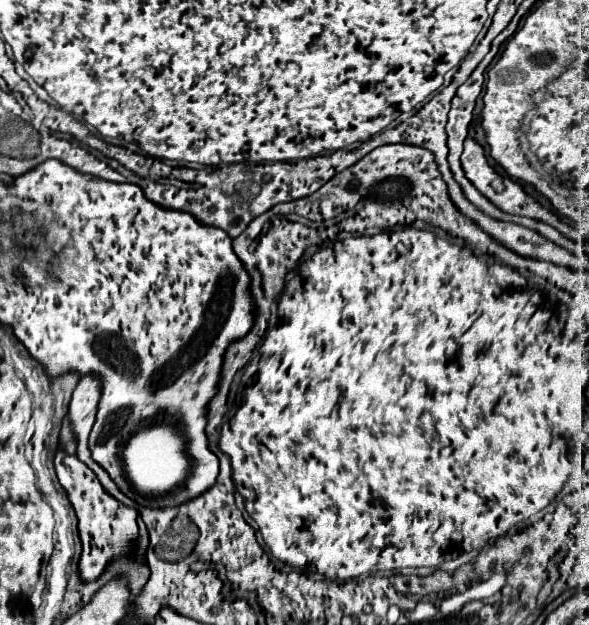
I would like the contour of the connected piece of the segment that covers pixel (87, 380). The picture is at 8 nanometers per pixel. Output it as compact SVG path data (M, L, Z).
M82 376L70 400L70 422L78 440L76 456L96 472L104 490L120 500L120 494L122 494L120 488L112 482L112 478L108 478L108 472L104 472L104 468L100 468L100 464L92 460L92 454L88 448L88 436L92 432L92 424L96 418L98 400L100 400L100 380L96 380L96 376Z

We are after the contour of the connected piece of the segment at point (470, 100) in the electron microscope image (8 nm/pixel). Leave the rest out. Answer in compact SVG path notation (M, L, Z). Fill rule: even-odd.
M492 48L486 58L480 62L480 66L470 74L470 78L458 88L456 96L452 98L452 108L448 114L448 124L446 124L446 132L448 132L448 162L452 168L452 174L456 178L456 182L462 186L464 194L468 196L468 200L472 204L476 204L476 200L480 198L480 192L474 188L474 184L466 178L462 164L460 164L460 154L462 154L462 142L468 136L468 124L472 120L472 110L476 104L476 98L482 92L482 82L484 82L484 70L486 66L492 62L492 58L496 56L498 48Z

